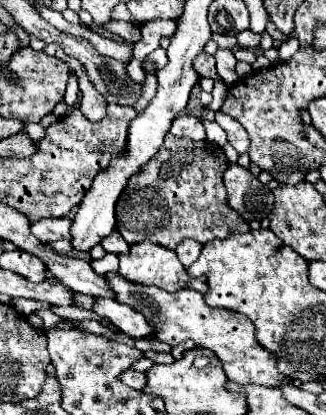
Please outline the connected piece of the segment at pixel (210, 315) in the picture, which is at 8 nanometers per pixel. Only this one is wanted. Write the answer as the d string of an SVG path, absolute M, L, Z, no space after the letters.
M119 272L103 274L105 280L109 280L109 286L113 288L115 300L121 304L131 306L133 310L141 312L157 332L153 336L161 342L167 342L169 346L181 344L185 340L193 340L203 348L209 348L217 354L219 362L223 364L223 370L229 380L237 384L261 384L261 386L279 386L287 378L277 370L275 356L265 350L255 340L255 328L251 320L237 312L211 308L205 304L203 294L195 290L177 290L177 292L165 292L157 286L147 284L133 284L129 280L123 280Z

